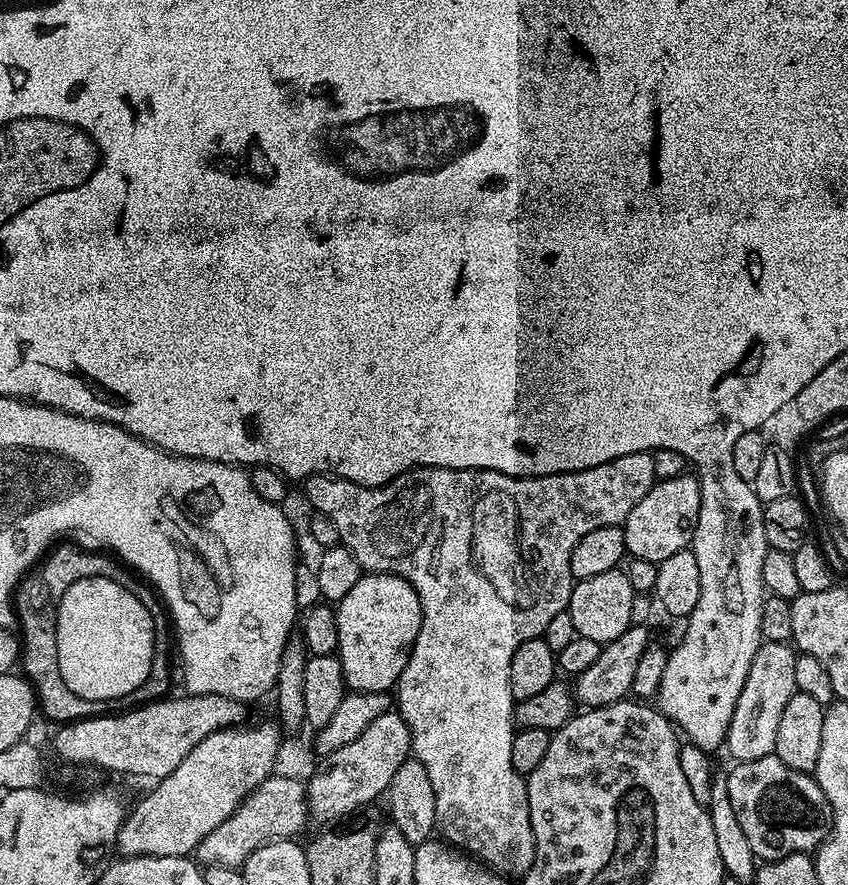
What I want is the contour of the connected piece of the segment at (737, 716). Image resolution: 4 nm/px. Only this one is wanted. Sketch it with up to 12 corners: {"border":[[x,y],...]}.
{"border":[[764,642],[730,718],[733,761],[773,755],[796,693],[791,643]]}

